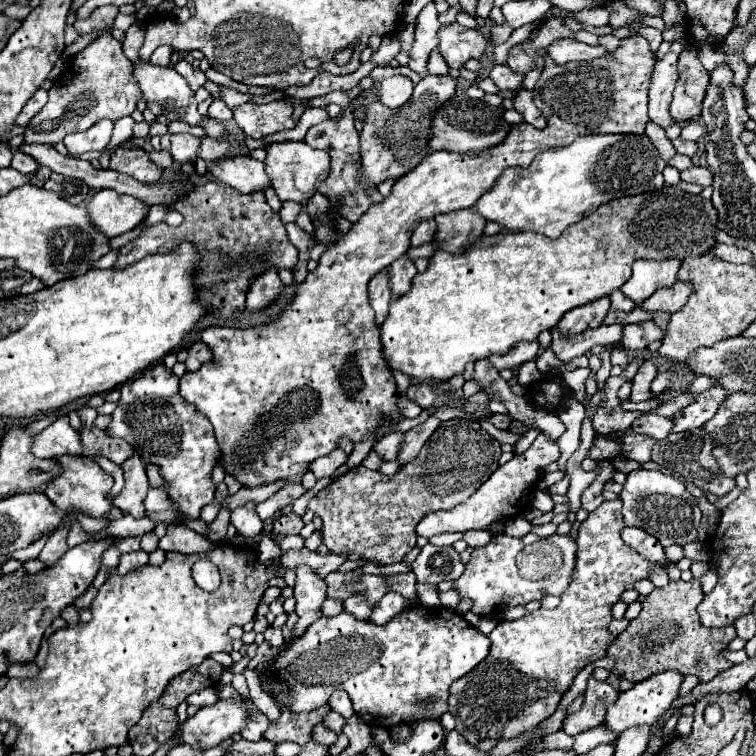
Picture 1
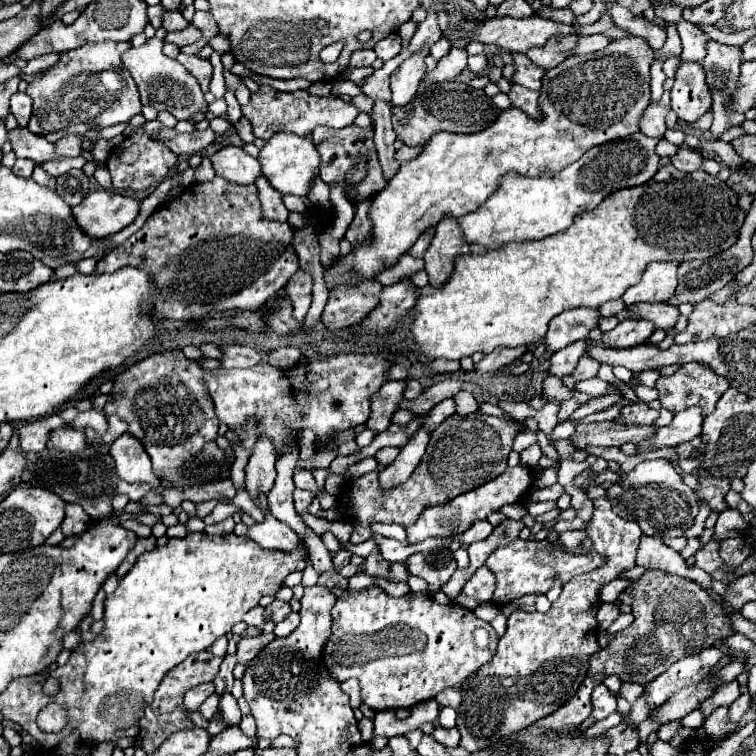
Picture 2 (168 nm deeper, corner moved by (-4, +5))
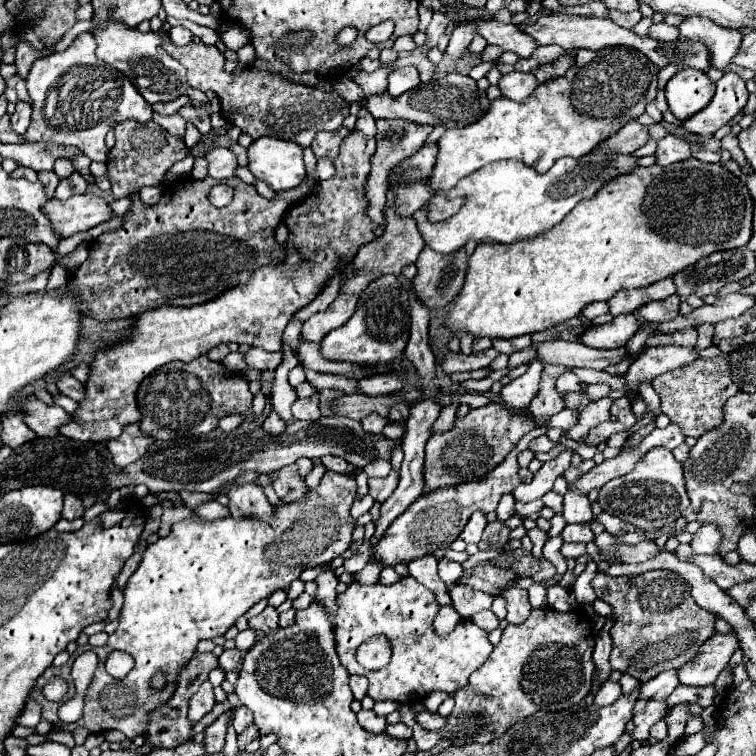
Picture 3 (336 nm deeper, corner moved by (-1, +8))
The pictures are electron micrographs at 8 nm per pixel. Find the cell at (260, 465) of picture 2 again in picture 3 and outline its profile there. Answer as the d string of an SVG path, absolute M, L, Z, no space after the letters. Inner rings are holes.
M271 412L271 414L267 416L267 420L263 422L263 430L265 430L267 434L277 436L277 434L281 434L281 432L285 430L285 424L283 424L283 420L279 420L279 416L277 416L275 412Z

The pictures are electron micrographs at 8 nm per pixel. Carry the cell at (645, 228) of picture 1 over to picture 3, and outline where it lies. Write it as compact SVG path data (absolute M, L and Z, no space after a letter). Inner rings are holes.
M689 158L685 162L679 164L671 164L671 166L639 166L635 168L635 172L617 176L615 180L607 182L601 192L597 192L591 200L581 200L565 218L561 224L557 224L555 228L543 231L543 236L536 236L535 240L518 240L511 244L479 244L475 248L475 252L469 256L467 260L467 276L465 276L465 284L461 288L461 292L455 296L451 310L443 316L441 326L449 328L453 334L463 336L463 334L471 334L473 340L479 338L517 338L523 334L535 334L535 332L543 332L547 328L559 326L563 322L567 322L573 316L579 316L581 310L597 300L611 300L621 288L643 288L649 286L657 280L663 280L667 276L673 276L675 272L695 264L699 258L709 256L715 250L731 250L731 248L739 248L745 246L747 240L751 238L751 220L753 220L753 200L749 196L749 192L745 194L745 184L733 176L731 172L727 172L721 164L705 164L699 162L695 158Z

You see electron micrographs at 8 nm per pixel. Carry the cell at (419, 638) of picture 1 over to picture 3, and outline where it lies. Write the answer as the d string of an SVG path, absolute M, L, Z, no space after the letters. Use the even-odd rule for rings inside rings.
M411 576L391 586L381 582L351 582L347 590L337 596L335 644L339 660L349 674L363 674L369 678L367 696L375 702L393 700L399 704L413 704L435 690L453 694L457 688L467 686L471 672L489 658L493 644L489 642L487 632L469 618L461 618L451 634L435 634L433 622L437 614L439 604L431 590ZM371 636L387 636L391 644L391 662L381 670L365 670L355 658L357 648Z

